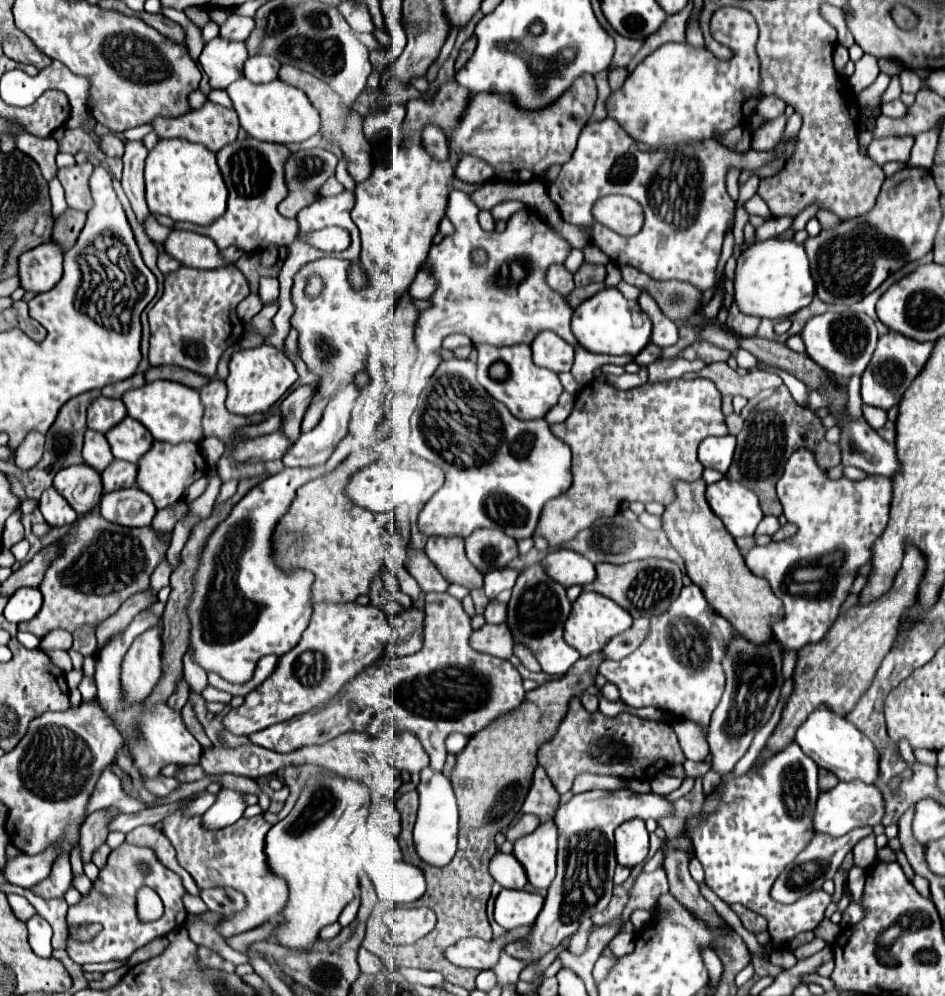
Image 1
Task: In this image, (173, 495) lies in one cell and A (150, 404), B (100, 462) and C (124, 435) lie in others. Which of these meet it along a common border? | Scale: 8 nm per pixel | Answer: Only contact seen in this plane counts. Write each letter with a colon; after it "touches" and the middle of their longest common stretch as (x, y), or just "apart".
A: touches (177, 443)
B: apart
C: touches (145, 453)

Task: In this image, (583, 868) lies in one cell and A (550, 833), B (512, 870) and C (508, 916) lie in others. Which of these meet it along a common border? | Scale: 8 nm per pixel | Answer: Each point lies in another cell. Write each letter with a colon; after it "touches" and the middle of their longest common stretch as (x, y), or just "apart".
A: touches (556, 854)
B: apart
C: touches (540, 911)

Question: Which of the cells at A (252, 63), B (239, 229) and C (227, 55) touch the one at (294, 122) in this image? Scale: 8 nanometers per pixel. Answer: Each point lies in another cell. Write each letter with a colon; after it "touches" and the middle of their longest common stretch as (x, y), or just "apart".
A: touches (259, 83)
B: touches (266, 141)
C: touches (234, 81)

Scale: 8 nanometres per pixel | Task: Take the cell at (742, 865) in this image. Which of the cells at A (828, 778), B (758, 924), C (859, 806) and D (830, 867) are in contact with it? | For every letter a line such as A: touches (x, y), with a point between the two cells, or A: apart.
A: touches (817, 781)
B: touches (753, 911)
C: touches (813, 814)
D: touches (782, 871)

